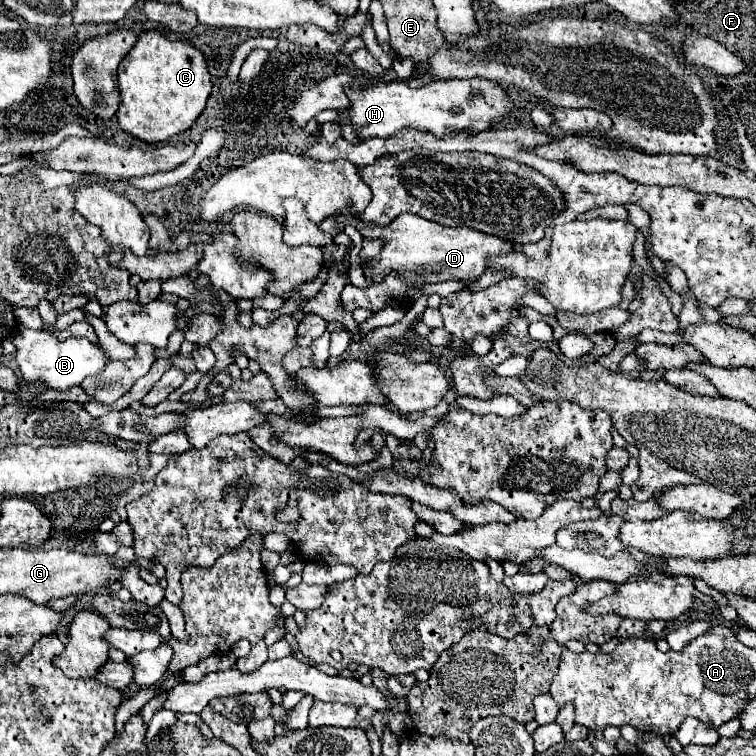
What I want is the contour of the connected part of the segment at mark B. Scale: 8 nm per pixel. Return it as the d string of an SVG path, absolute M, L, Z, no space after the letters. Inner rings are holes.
M22 328L12 338L16 344L16 362L24 382L42 382L54 390L68 390L80 386L84 378L96 376L106 368L106 354L98 344L88 342L86 338L68 338L60 342L54 334L44 330Z

